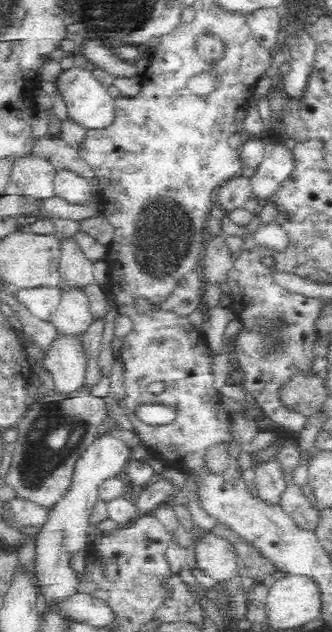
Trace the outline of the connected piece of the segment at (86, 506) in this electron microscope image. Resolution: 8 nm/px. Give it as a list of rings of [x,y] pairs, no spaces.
[[[110,430],[95,436],[93,442],[82,452],[75,463],[71,486],[64,497],[48,512],[46,523],[41,526],[35,541],[35,573],[43,596],[49,600],[66,598],[76,593],[79,575],[69,566],[71,555],[85,550],[88,540],[89,517],[98,499],[100,484],[110,478],[123,476],[130,460],[131,448],[119,440]]]

